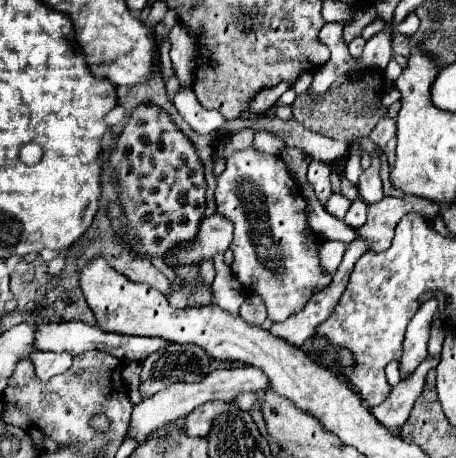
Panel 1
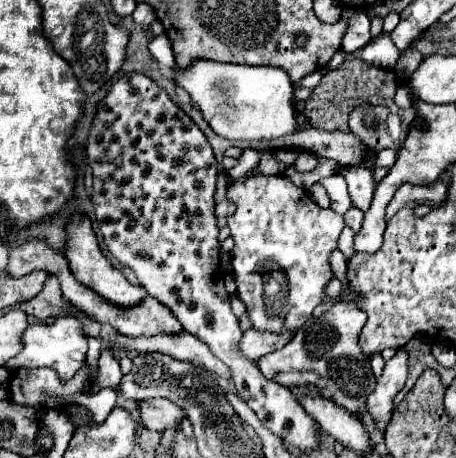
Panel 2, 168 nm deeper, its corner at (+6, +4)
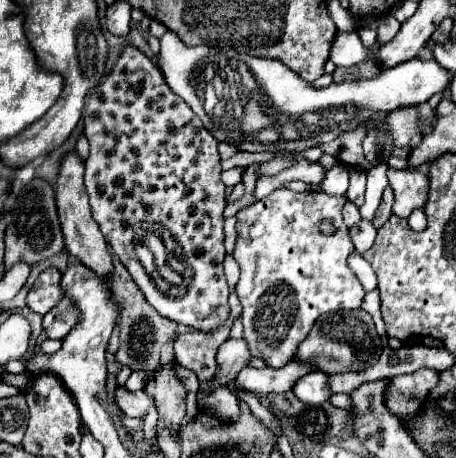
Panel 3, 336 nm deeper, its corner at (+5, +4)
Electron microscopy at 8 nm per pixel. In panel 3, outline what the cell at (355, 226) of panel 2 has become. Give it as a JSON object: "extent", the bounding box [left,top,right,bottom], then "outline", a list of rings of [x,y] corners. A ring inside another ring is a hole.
{"extent":[349,219,377,253],"outline":[[[363,219],[361,223],[357,223],[357,227],[351,227],[351,229],[349,229],[349,235],[351,235],[351,239],[353,239],[355,251],[357,251],[357,253],[365,253],[365,251],[375,243],[377,229],[371,225],[371,221]]]}

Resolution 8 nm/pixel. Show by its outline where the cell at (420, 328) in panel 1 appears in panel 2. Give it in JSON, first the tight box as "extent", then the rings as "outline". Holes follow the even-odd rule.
{"extent":[366,349,408,433],"outline":[[[398,349],[398,353],[390,361],[386,361],[382,375],[376,379],[374,391],[366,399],[366,409],[382,433],[386,431],[392,419],[394,397],[398,391],[402,391],[406,377],[408,377],[408,353],[404,349]]]}

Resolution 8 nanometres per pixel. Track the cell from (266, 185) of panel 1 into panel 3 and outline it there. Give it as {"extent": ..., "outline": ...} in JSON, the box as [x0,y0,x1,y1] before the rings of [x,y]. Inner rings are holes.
{"extent":[233,189,365,369],"outline":[[[277,189],[261,203],[249,205],[235,215],[237,245],[233,257],[241,267],[241,277],[237,281],[237,295],[243,305],[245,341],[249,345],[249,351],[255,357],[261,357],[273,369],[279,369],[293,359],[299,343],[307,337],[319,315],[337,309],[361,307],[365,289],[347,267],[347,257],[353,251],[353,243],[347,235],[349,229],[345,227],[341,217],[341,207],[345,205],[345,201],[347,197],[331,197],[317,191],[295,193],[291,189]],[[325,221],[335,225],[337,231],[333,235],[325,235],[319,229],[319,225]]]}

